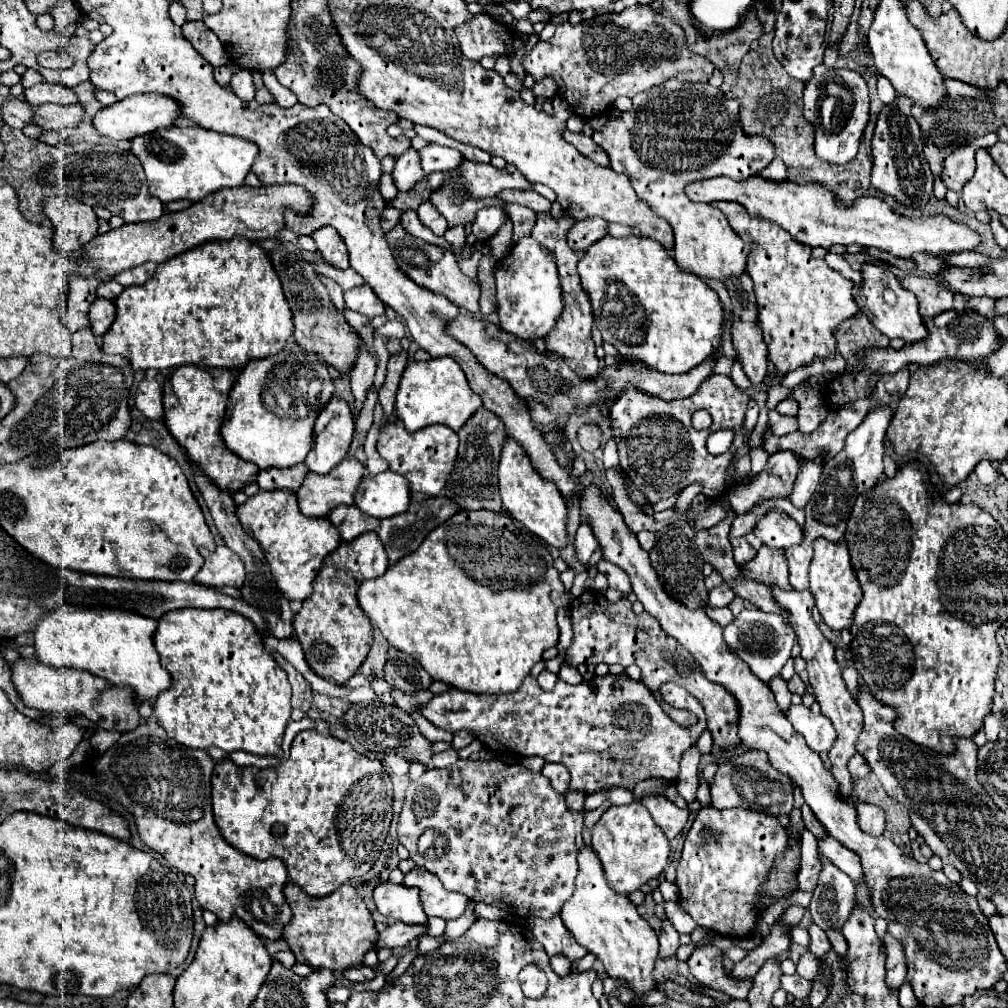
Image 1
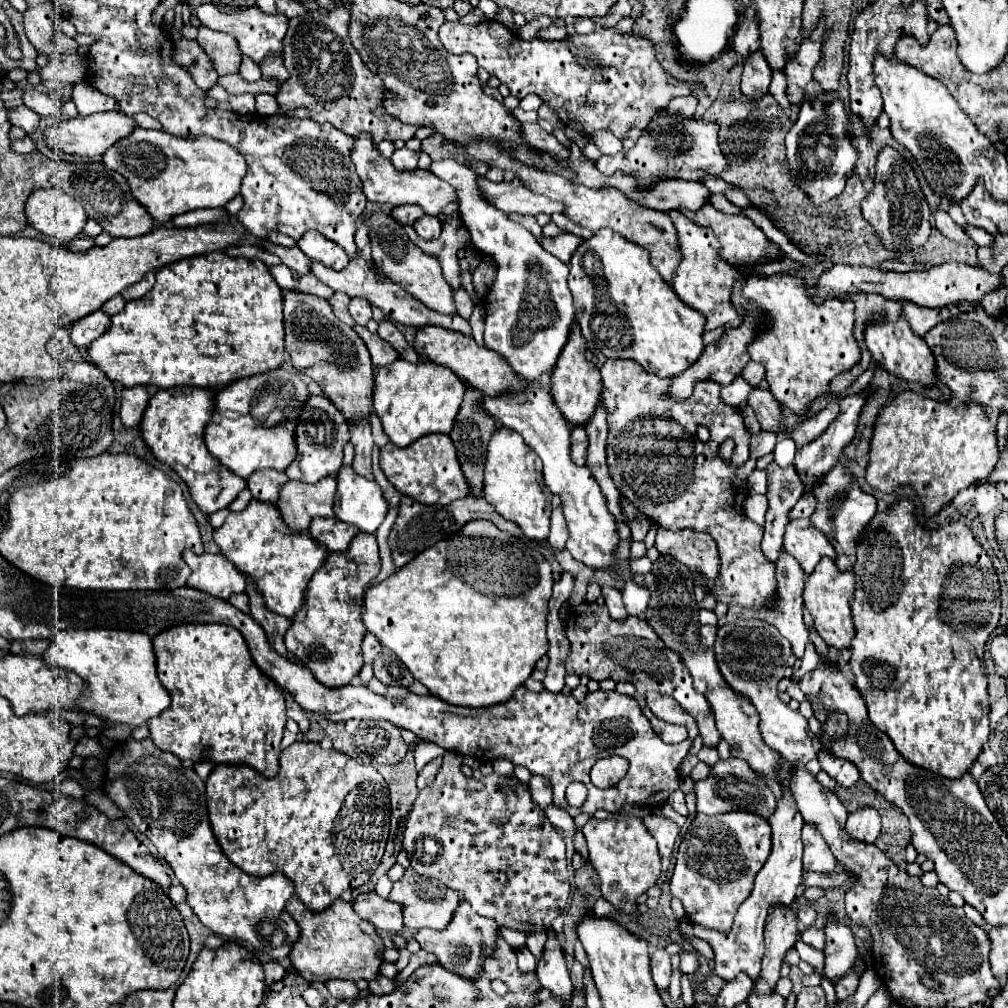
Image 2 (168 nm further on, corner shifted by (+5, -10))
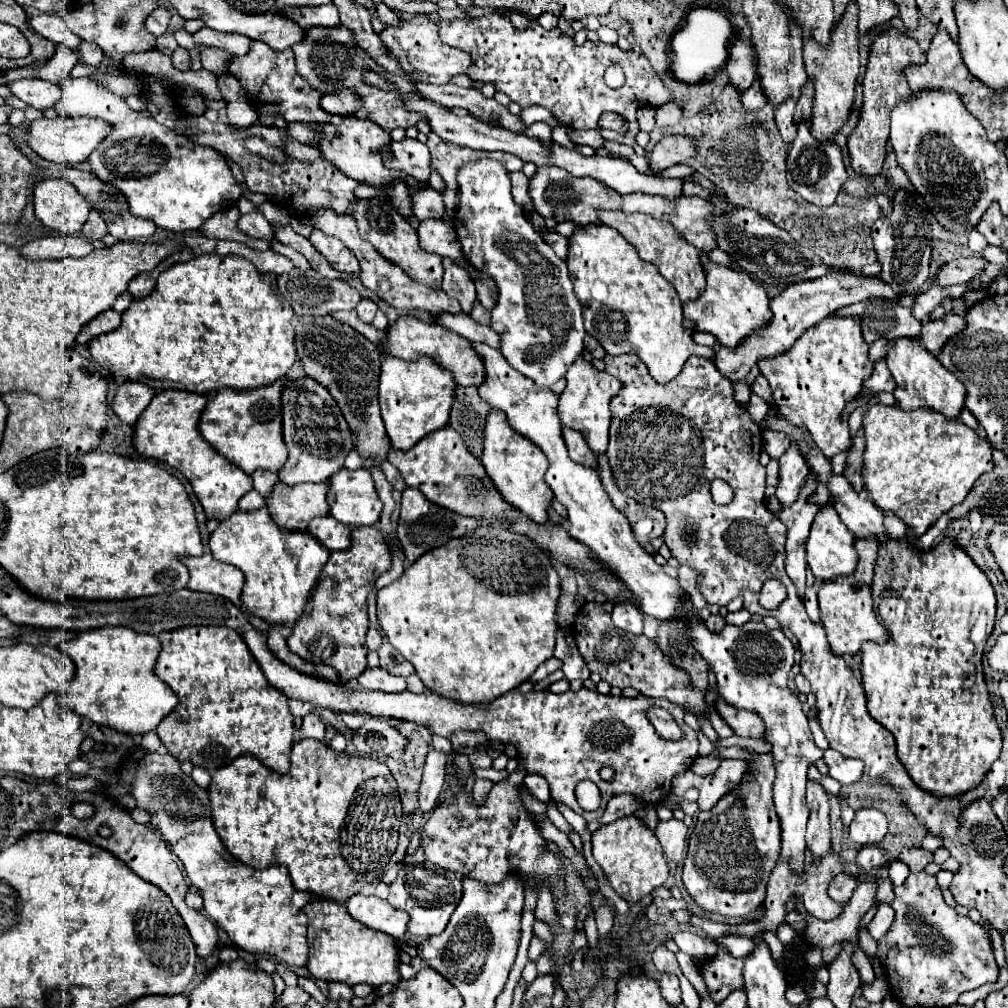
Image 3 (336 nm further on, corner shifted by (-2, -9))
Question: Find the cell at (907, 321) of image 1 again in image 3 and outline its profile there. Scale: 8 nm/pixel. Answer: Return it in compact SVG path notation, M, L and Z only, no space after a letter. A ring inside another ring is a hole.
M897 337L889 343L887 349L887 367L895 379L895 399L899 403L901 409L911 411L911 409L919 409L919 407L931 407L939 413L943 413L947 419L957 419L961 409L963 409L963 401L965 401L965 387L963 383L949 373L939 359L929 353L919 339L911 339L911 337Z

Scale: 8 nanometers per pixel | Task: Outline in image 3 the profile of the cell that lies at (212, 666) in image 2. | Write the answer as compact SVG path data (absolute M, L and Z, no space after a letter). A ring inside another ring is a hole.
M179 627L159 635L161 655L155 665L155 673L165 681L179 699L179 705L159 723L157 735L167 751L179 761L189 759L193 765L201 765L207 771L229 765L239 755L253 755L265 767L275 773L289 771L289 753L293 745L293 715L287 705L287 697L273 689L265 679L255 657L249 653L243 637L229 627Z

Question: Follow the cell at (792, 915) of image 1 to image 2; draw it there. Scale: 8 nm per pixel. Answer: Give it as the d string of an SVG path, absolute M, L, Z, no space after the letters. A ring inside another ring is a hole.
M776 904L766 920L766 956L762 960L762 982L754 986L756 994L772 994L780 978L780 966L786 952L796 942L796 912L790 906Z

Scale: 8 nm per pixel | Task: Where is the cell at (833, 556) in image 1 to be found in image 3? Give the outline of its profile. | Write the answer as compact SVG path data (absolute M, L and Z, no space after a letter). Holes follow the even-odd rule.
M851 575L837 577L835 581L829 581L829 583L825 581L819 585L819 609L821 609L821 625L827 633L831 651L835 655L843 655L843 653L855 655L861 651L861 643L865 641L877 641L877 643L887 641L887 631L877 621L873 611L869 585L857 581Z

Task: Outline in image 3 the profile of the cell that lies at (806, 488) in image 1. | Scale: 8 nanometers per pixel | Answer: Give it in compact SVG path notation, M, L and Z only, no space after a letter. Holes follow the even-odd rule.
M881 359L879 363L875 363L873 375L865 381L865 391L893 391L895 389L895 381L885 365L885 361Z

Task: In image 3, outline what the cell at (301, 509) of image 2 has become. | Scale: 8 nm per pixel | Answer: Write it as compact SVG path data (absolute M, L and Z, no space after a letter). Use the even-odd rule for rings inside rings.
M329 481L321 485L285 485L277 483L271 499L267 499L267 509L273 521L287 531L307 531L307 525L315 517L329 515L327 505Z

